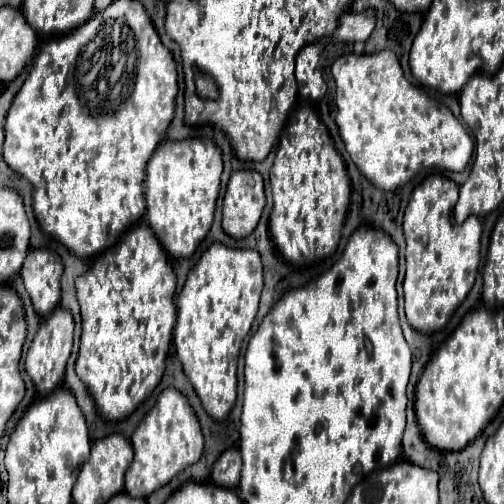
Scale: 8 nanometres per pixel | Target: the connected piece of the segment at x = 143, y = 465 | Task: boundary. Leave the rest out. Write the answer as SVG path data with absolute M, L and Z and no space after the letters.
M166 388L154 408L134 430L132 446L134 460L126 472L126 494L132 498L148 498L152 492L166 486L186 466L198 462L202 456L204 438L186 396L182 396L176 388Z

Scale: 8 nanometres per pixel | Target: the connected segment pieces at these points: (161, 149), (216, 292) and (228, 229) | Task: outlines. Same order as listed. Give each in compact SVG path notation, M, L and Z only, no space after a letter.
M164 140L152 154L144 180L146 218L170 256L190 258L198 244L206 238L214 220L214 206L220 192L220 174L222 154L212 140Z
M212 244L190 270L178 294L174 348L204 410L216 422L222 422L236 402L238 354L256 318L262 286L262 262L256 250L234 250L224 244Z
M238 170L230 176L224 206L222 228L232 238L246 238L254 232L264 210L264 182L254 170Z

